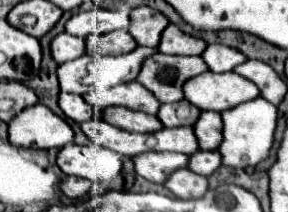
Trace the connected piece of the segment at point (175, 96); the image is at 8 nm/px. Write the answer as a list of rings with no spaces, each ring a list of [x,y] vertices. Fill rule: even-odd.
[[[157,52],[147,58],[143,74],[139,74],[137,80],[147,86],[159,102],[179,102],[183,100],[183,84],[207,70],[201,56],[169,56]]]

